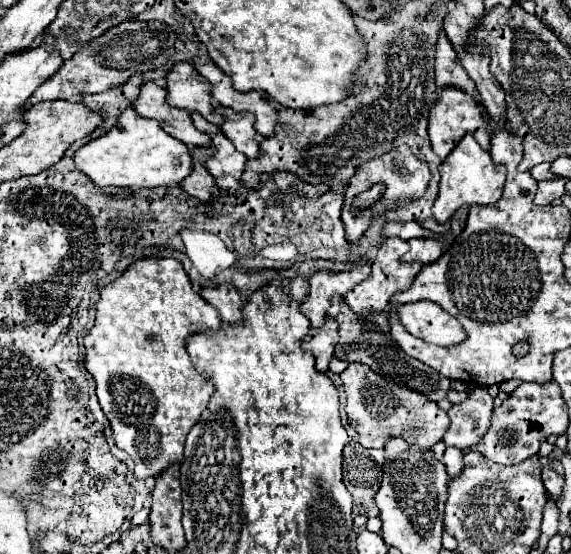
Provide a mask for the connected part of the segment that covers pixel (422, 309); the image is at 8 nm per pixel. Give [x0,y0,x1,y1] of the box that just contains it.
[396,303,466,347]

